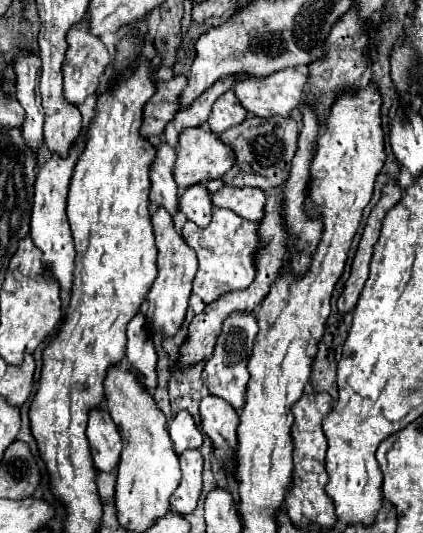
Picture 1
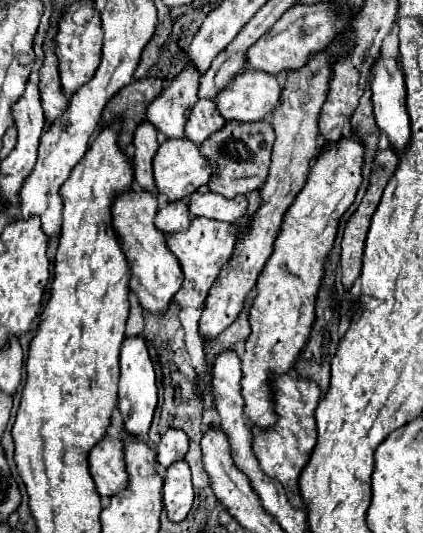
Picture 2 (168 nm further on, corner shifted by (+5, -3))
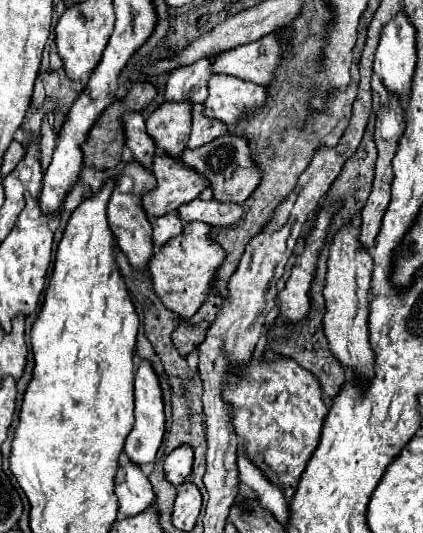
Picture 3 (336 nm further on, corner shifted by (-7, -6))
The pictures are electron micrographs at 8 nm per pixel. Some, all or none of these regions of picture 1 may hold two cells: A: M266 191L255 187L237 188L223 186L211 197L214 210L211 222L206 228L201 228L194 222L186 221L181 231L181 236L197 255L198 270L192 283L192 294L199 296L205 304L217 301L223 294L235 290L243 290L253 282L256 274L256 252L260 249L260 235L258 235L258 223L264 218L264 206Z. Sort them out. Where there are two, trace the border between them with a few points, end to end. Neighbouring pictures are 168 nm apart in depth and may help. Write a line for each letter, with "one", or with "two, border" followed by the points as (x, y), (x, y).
A: two, border (214, 209), (219, 207), (228, 208), (242, 217), (257, 223)

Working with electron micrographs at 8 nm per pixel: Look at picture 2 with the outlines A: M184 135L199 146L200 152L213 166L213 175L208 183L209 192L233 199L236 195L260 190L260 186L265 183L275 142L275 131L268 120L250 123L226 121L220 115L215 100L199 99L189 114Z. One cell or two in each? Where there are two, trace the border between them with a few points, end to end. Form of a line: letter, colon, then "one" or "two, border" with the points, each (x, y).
A: two, border (227, 122), (212, 133), (198, 145)

